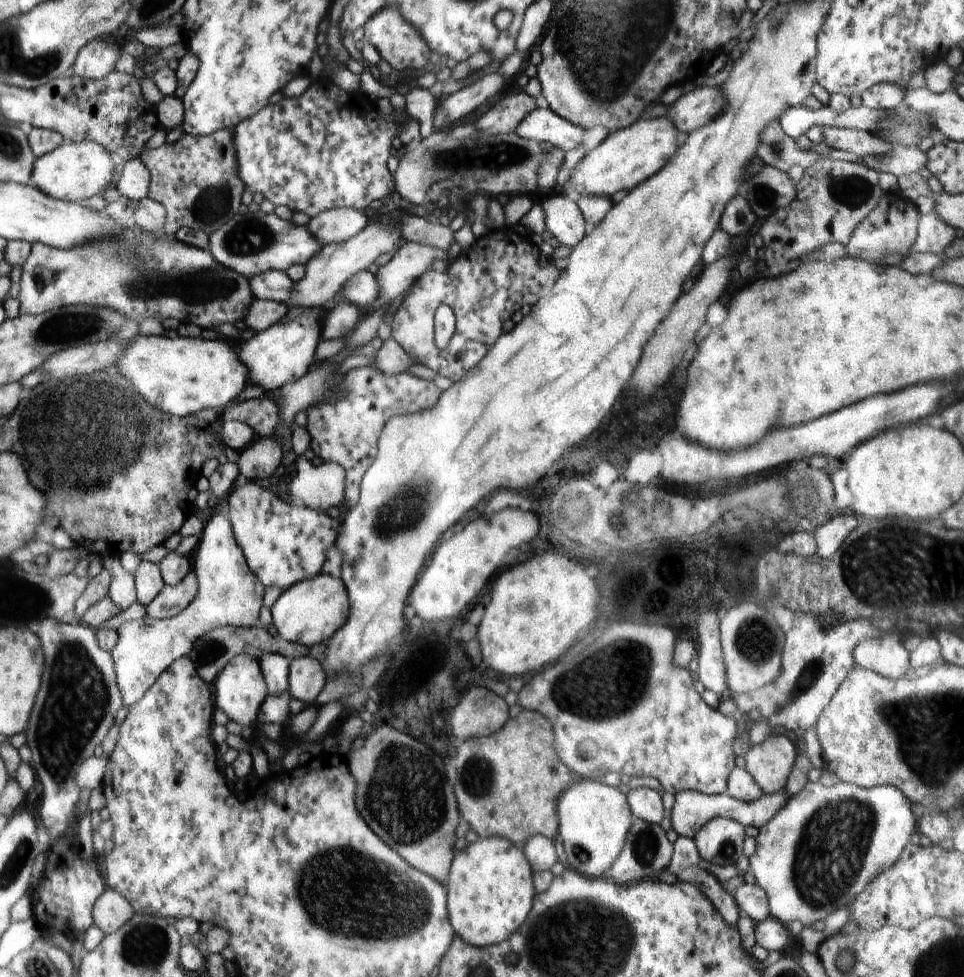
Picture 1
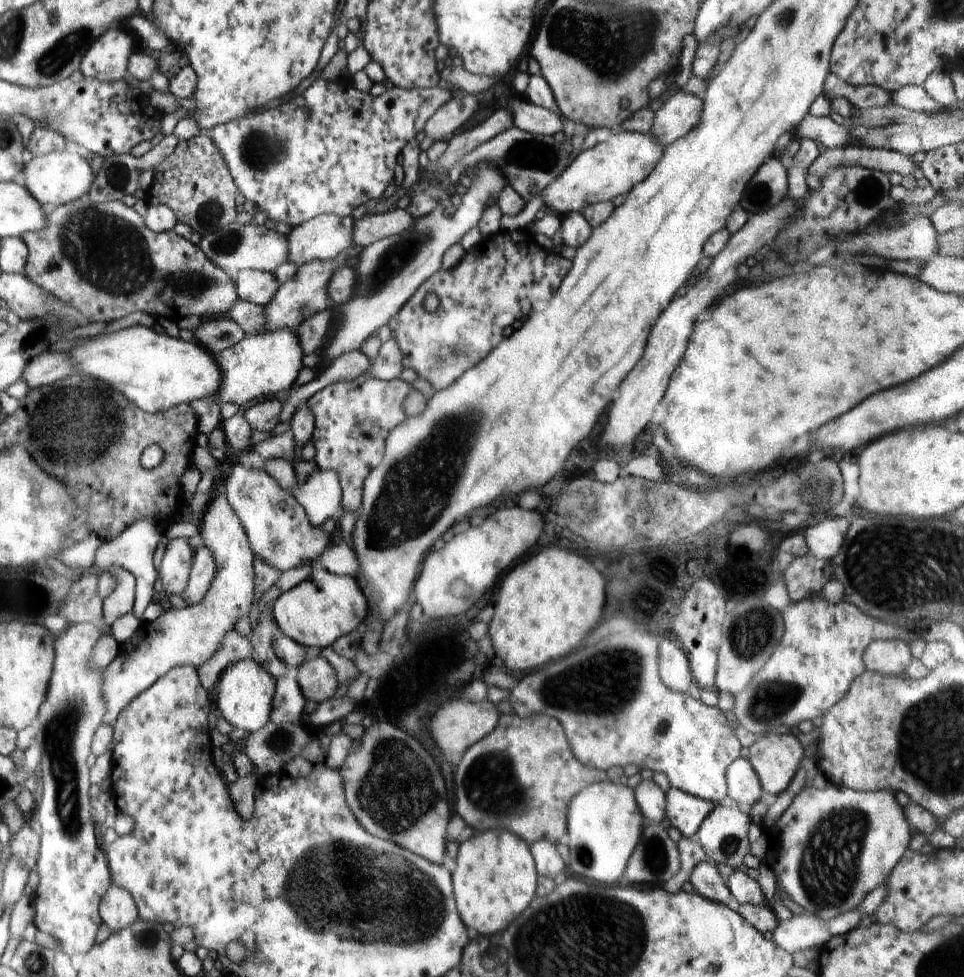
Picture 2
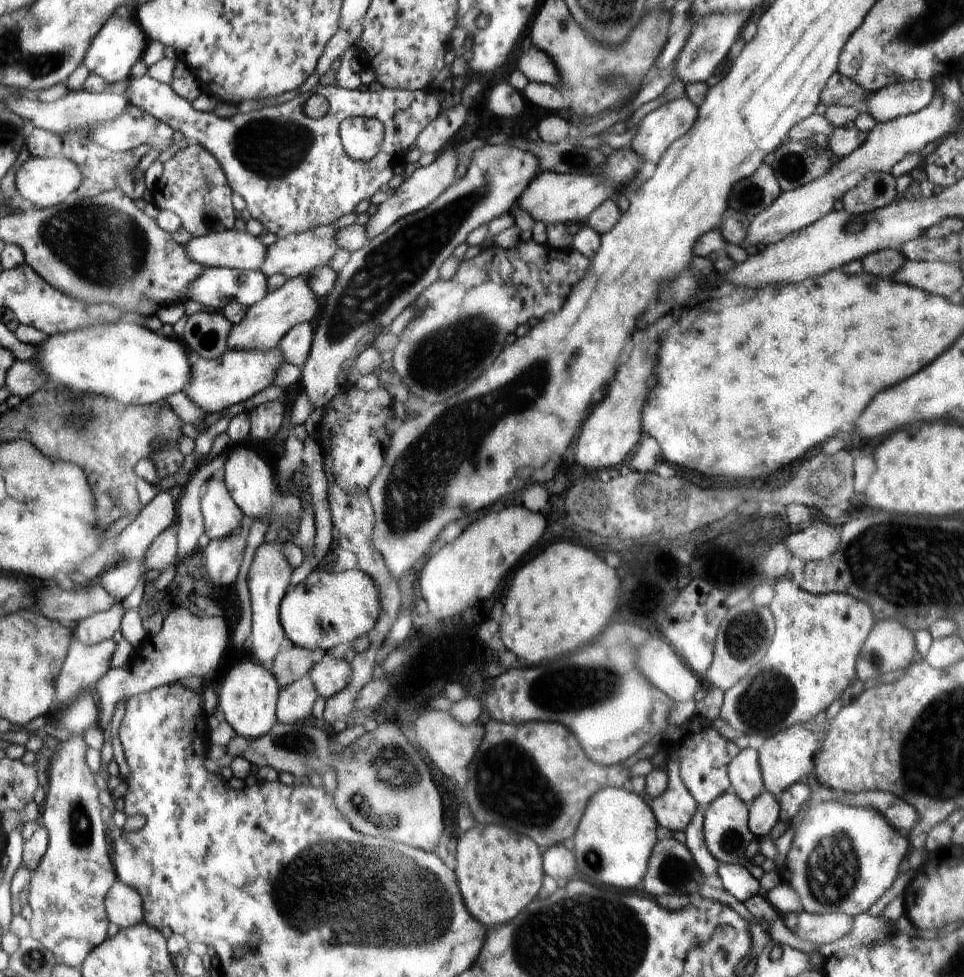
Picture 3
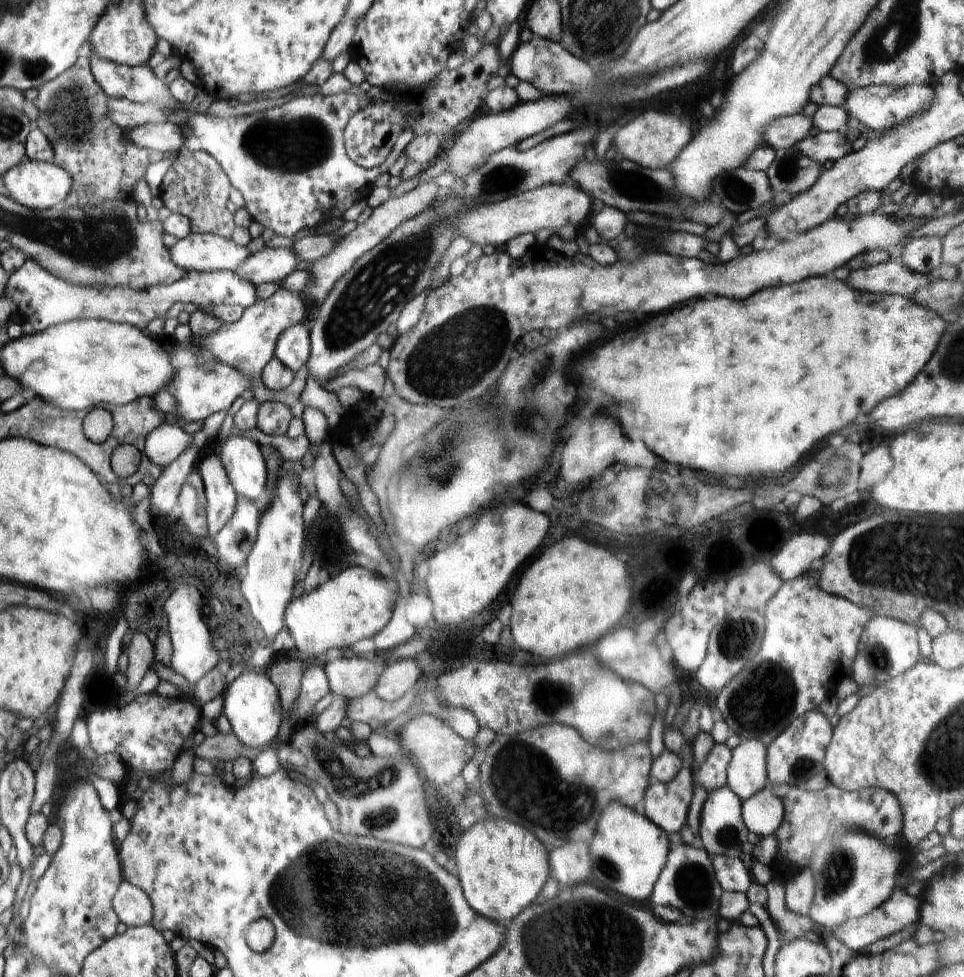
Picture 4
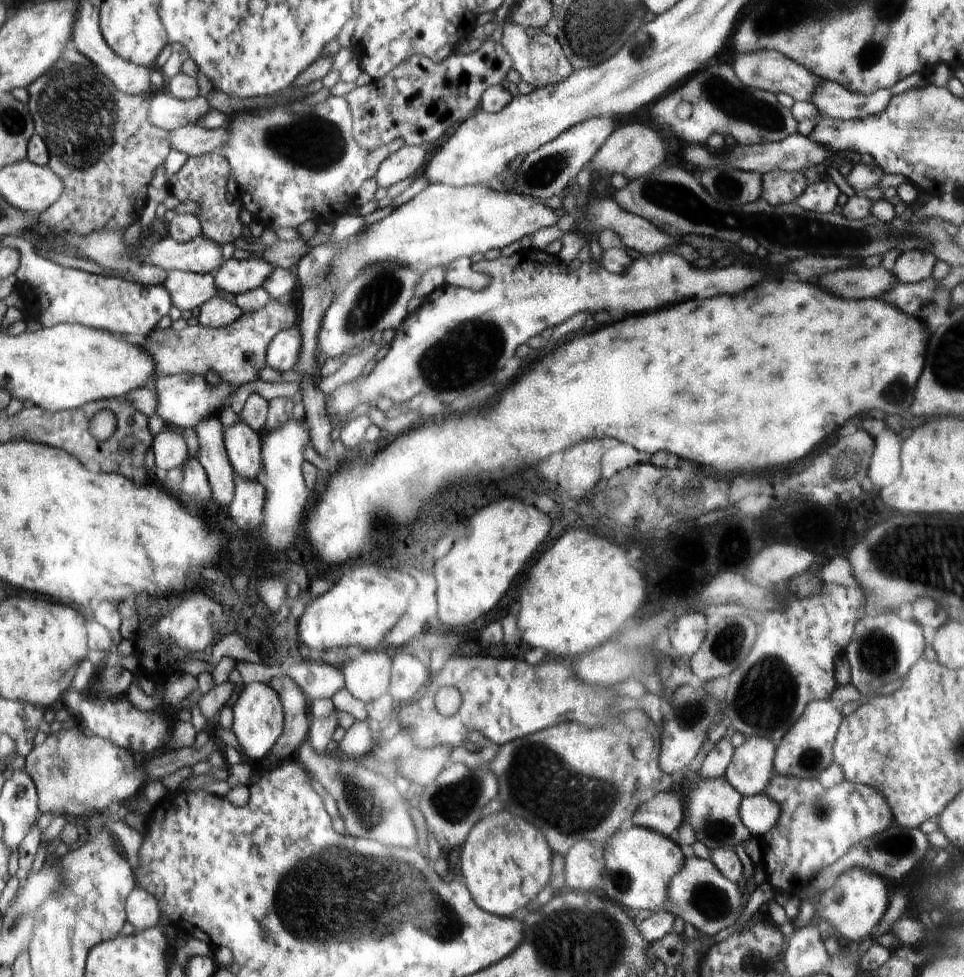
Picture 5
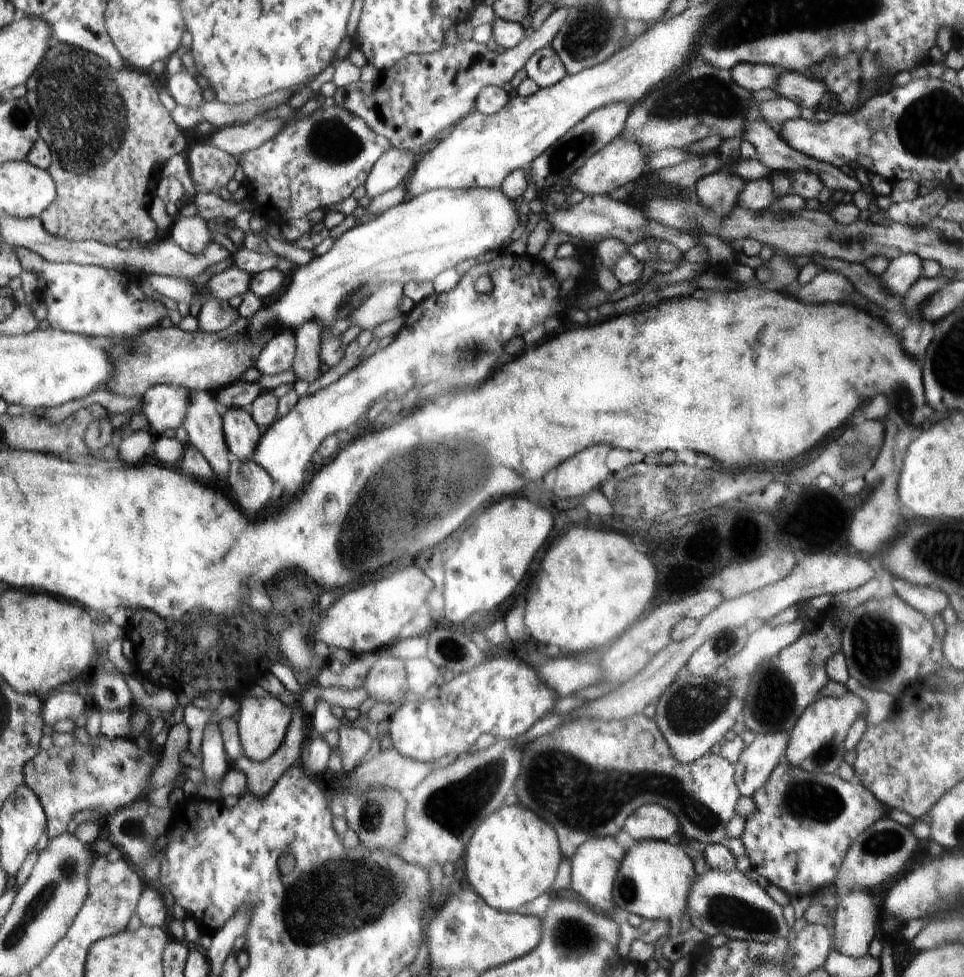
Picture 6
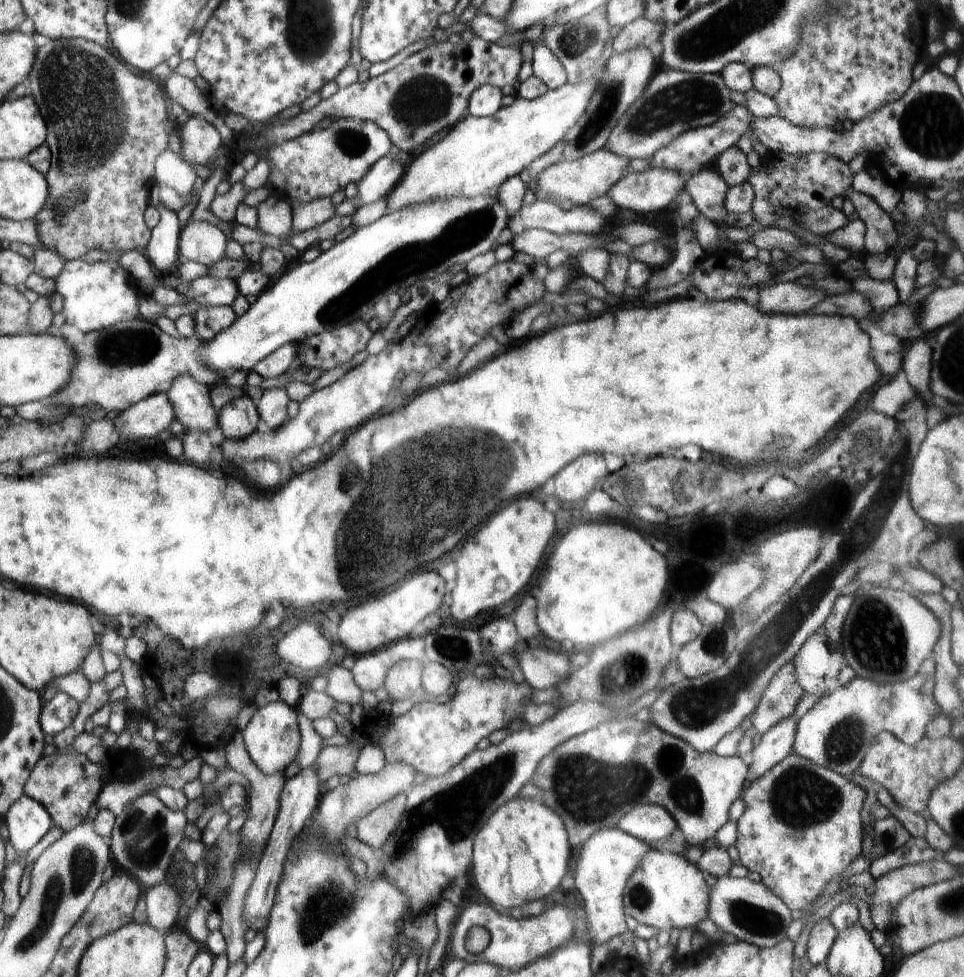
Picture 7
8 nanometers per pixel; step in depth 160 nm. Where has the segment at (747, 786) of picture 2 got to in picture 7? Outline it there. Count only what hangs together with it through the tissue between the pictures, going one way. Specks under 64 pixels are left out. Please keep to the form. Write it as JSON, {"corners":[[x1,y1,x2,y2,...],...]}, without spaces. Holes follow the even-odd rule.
{"corners":[[793,715,761,734,760,744,753,747,752,764,747,768,749,782,762,776,793,752,796,731,797,718]]}

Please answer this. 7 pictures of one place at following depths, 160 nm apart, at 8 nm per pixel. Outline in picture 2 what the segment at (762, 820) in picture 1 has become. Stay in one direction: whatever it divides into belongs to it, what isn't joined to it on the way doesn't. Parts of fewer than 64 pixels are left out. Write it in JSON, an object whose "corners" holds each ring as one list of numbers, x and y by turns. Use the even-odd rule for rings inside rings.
{"corners":[[670,786,666,795,664,820,667,825,678,828,684,837,695,838,701,822,714,808,710,801,686,794]]}

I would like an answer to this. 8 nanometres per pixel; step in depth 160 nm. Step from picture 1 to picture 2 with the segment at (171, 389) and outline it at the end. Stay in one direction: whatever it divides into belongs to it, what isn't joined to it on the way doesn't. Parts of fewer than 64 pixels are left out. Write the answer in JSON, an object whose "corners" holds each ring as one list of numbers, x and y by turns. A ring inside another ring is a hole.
{"corners":[[135,325,86,337,80,346,70,350,70,356,86,378,92,376,116,390,122,390,128,400,147,413,168,411,179,404,190,404,220,392,221,370,218,362,196,346,196,342,184,342,167,334,159,335,151,327]]}

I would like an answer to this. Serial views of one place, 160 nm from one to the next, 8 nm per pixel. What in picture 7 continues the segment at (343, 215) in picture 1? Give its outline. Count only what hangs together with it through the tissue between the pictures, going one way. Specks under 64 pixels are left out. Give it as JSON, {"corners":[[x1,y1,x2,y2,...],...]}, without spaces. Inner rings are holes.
{"corners":[[212,276,200,277,188,284,187,289,181,291,187,298,186,303,194,302,200,307,231,306,239,294,236,280]]}

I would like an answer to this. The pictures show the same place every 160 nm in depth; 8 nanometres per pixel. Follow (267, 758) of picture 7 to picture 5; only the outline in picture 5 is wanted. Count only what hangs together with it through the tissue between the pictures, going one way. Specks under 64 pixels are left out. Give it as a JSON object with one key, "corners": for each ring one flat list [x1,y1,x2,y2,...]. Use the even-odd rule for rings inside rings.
{"corners":[[253,682,243,686,240,696,232,707,232,732,248,758,256,762,266,760,271,748,283,731,285,712,280,697,266,683]]}

